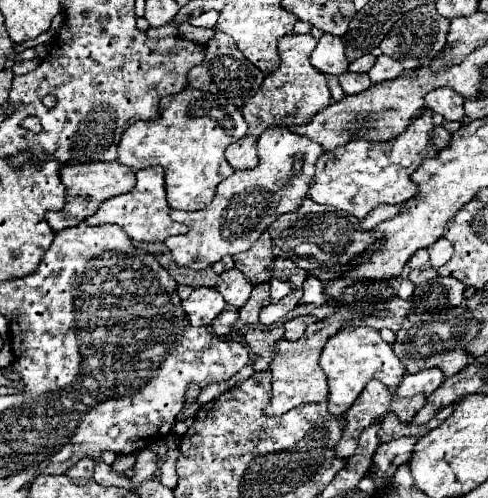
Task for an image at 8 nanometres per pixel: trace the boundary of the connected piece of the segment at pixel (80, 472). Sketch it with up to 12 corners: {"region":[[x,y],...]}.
{"region":[[81,459],[67,477],[93,477],[93,459]]}

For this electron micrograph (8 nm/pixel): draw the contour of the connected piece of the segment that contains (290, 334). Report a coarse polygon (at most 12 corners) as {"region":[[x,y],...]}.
{"region":[[313,315],[295,317],[285,323],[285,339],[297,341],[311,323]]}

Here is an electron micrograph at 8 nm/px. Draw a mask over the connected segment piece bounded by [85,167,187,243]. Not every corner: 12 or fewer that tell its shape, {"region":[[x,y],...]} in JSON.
{"region":[[161,167],[137,171],[87,225],[119,225],[133,241],[187,233],[173,223]]}

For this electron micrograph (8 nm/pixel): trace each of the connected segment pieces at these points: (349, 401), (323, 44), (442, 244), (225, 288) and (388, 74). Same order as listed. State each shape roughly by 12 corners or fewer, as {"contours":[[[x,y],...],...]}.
{"contours":[[[345,327],[319,365],[327,407],[343,415],[371,379],[405,377],[391,345],[371,327]],[[323,33],[311,53],[311,65],[321,73],[347,71],[345,45]],[[445,237],[427,251],[431,265],[439,269],[451,259],[453,245]],[[239,269],[219,275],[217,291],[235,309],[253,285]],[[377,57],[369,77],[373,83],[395,79],[403,73],[399,61]]]}

